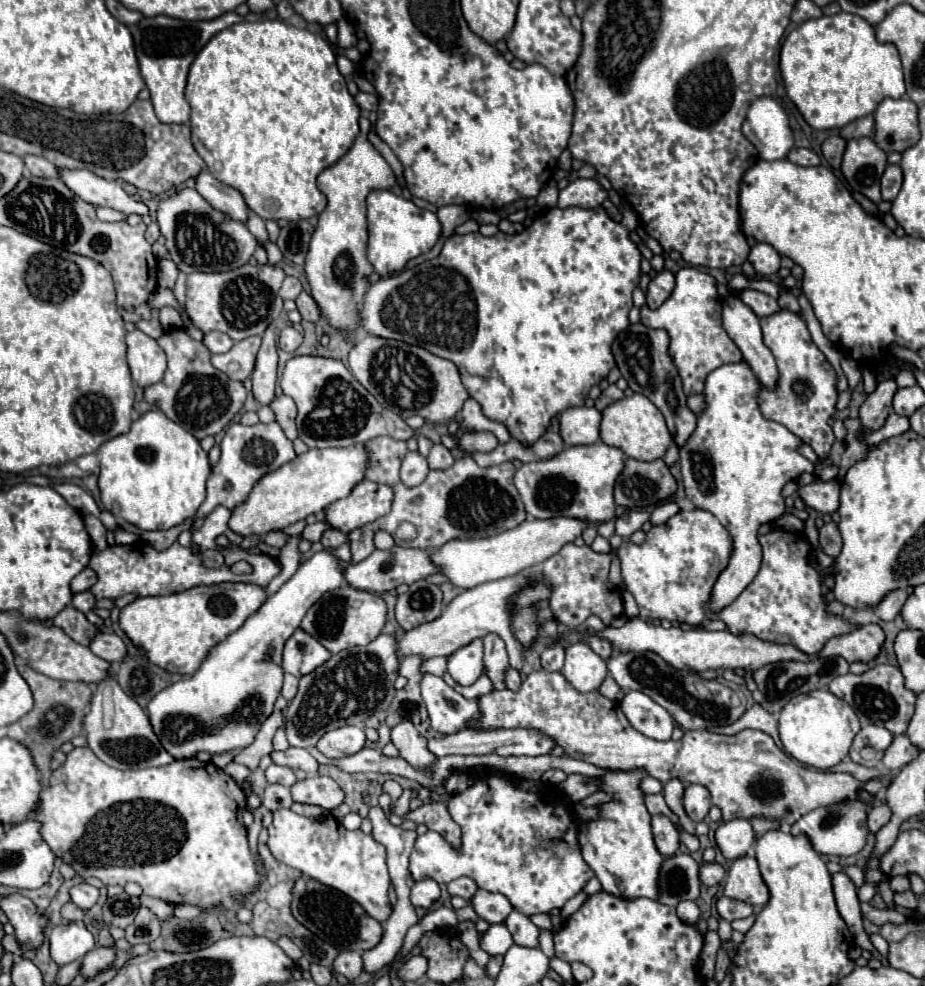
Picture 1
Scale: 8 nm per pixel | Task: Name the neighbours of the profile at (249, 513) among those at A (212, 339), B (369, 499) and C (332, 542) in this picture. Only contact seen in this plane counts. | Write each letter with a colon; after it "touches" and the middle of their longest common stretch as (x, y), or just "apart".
A: apart
B: touches (343, 497)
C: apart

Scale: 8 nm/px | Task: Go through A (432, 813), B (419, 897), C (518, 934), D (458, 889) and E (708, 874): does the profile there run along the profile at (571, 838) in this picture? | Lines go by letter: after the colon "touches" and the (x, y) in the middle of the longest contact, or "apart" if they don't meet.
A: touches (447, 841)
B: touches (427, 878)
C: touches (519, 911)
D: touches (465, 876)
E: apart

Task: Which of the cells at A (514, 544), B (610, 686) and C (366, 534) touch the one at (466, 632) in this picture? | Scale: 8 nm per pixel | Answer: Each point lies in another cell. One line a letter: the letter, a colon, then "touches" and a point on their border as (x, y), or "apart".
A: touches (497, 579)
B: apart
C: apart

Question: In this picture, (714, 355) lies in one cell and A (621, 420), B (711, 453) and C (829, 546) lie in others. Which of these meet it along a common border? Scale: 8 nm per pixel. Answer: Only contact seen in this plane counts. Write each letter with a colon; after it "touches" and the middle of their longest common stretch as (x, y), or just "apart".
A: apart
B: touches (717, 368)
C: apart

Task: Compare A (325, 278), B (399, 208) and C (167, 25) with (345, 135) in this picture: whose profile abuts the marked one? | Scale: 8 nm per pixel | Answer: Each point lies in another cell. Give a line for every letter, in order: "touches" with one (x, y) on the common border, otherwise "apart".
A: touches (326, 168)
B: apart
C: touches (203, 47)

